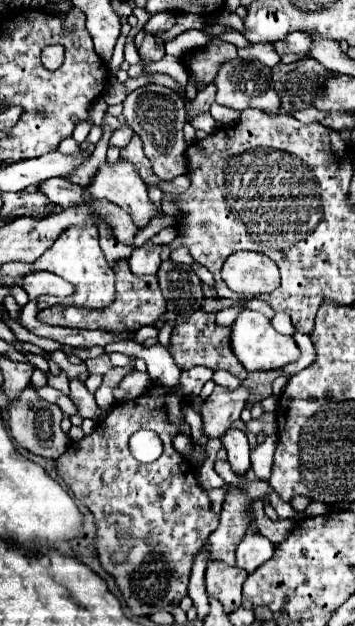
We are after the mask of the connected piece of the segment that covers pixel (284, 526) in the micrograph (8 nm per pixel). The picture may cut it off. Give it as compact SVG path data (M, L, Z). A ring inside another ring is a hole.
M255 499L253 507L251 507L251 517L257 523L257 529L263 537L269 537L275 545L279 545L285 537L289 537L291 529L293 529L293 521L291 519L277 519L271 521L265 513L263 513L263 501Z

